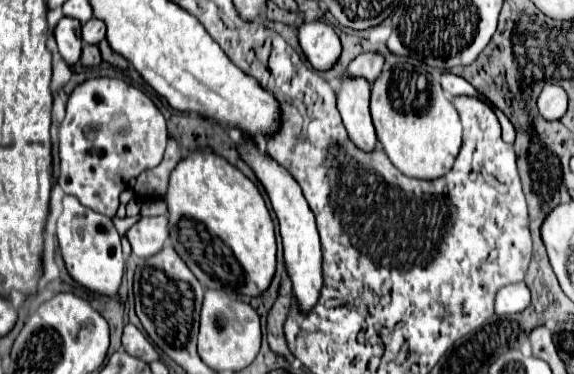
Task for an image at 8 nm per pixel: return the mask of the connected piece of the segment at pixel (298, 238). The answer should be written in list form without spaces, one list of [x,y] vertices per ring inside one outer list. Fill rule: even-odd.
[[[243,139],[239,145],[241,157],[251,165],[263,187],[267,189],[267,195],[273,203],[273,209],[279,219],[279,231],[283,239],[283,253],[285,253],[285,265],[287,265],[287,275],[293,285],[293,297],[297,301],[297,307],[301,313],[309,313],[317,299],[319,291],[323,285],[323,273],[321,273],[321,243],[319,243],[319,233],[315,227],[315,217],[301,193],[301,187],[293,177],[289,175],[287,169],[279,167],[271,157],[263,157],[257,151],[257,145],[251,143],[249,139]]]

